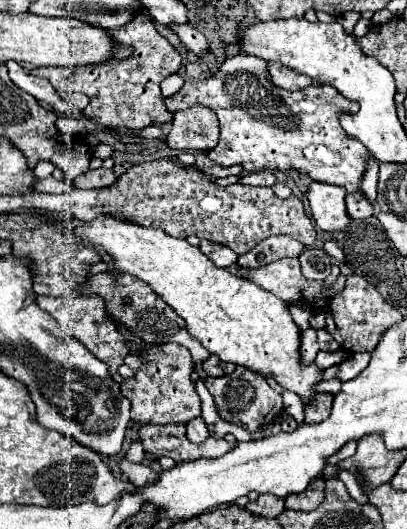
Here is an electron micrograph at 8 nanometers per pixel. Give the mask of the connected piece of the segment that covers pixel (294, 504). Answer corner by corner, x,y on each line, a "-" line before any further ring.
314,480
304,492
300,492
300,494
290,494
290,496
286,498
286,510
310,512
310,510
314,510
322,500
324,500
324,482
322,482
322,480

